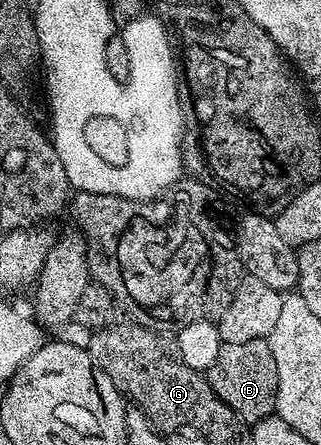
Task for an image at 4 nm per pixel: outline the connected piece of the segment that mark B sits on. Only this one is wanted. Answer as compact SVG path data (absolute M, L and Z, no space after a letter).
M267 339L221 343L218 357L207 369L206 378L213 393L249 425L255 425L275 412L278 365L274 365L274 353Z

